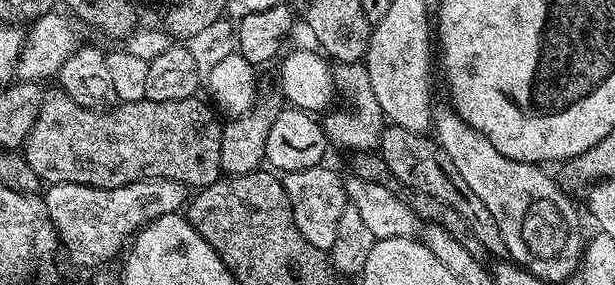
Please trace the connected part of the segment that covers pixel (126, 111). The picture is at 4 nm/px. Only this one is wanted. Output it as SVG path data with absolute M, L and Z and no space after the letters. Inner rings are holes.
M58 95L51 96L48 100L46 97L40 103L37 118L27 131L27 139L24 140L21 149L29 166L44 181L77 182L98 188L116 188L138 180L166 176L181 181L188 189L198 190L209 187L221 178L223 124L216 109L206 99L203 101L190 96L173 102L159 102L144 98L119 102L111 106L116 108L100 110L95 106L78 104L72 96Z

